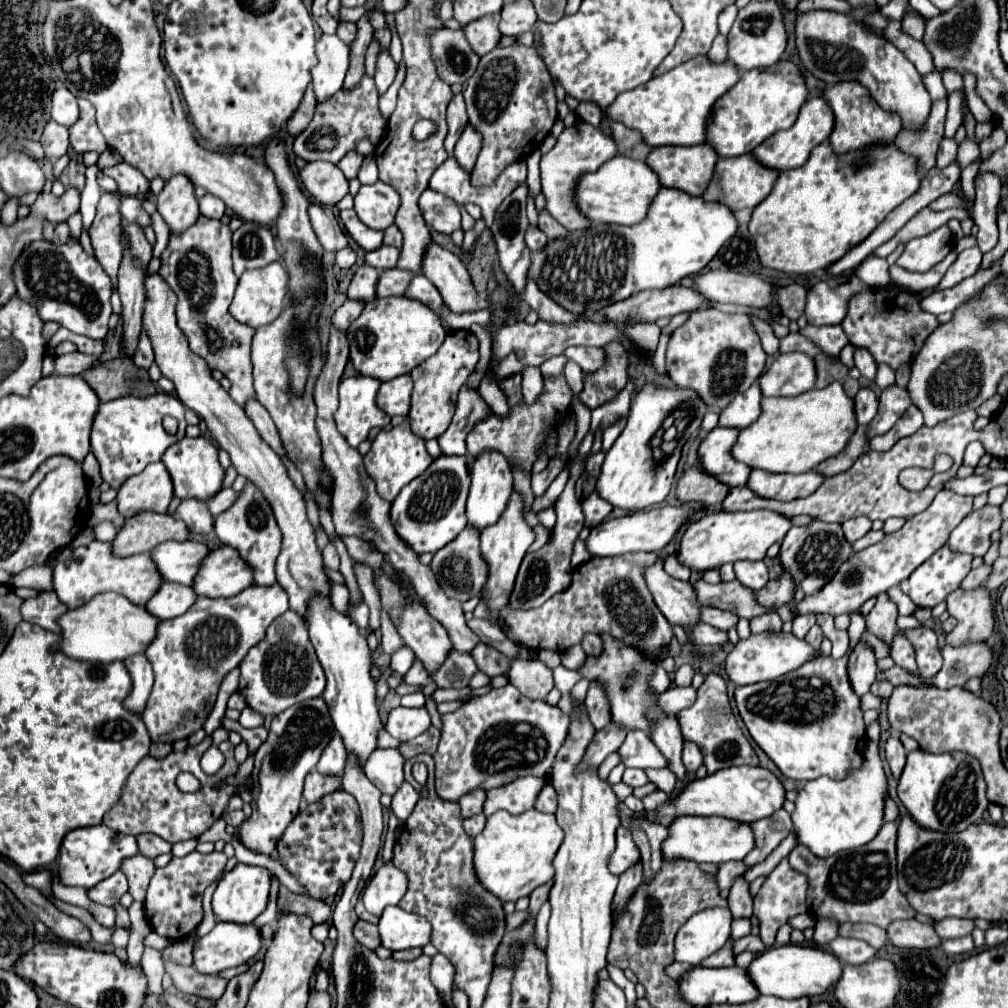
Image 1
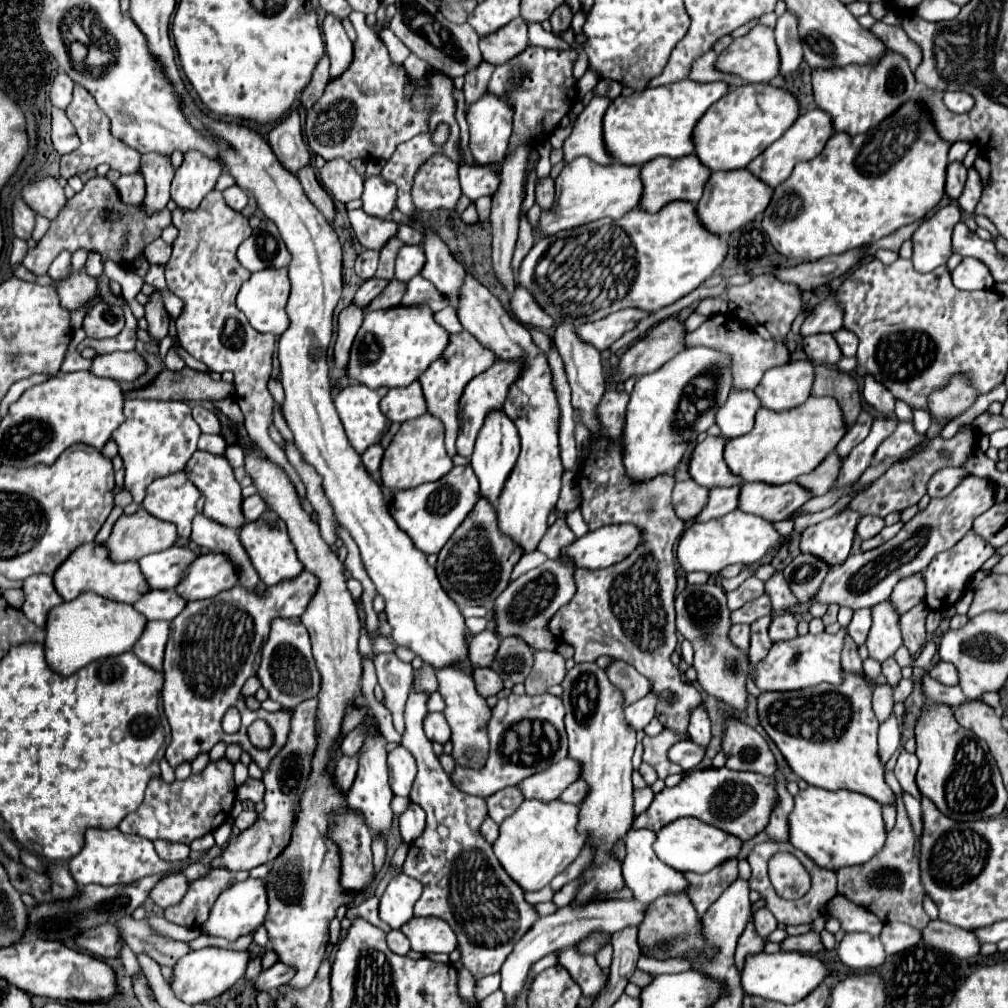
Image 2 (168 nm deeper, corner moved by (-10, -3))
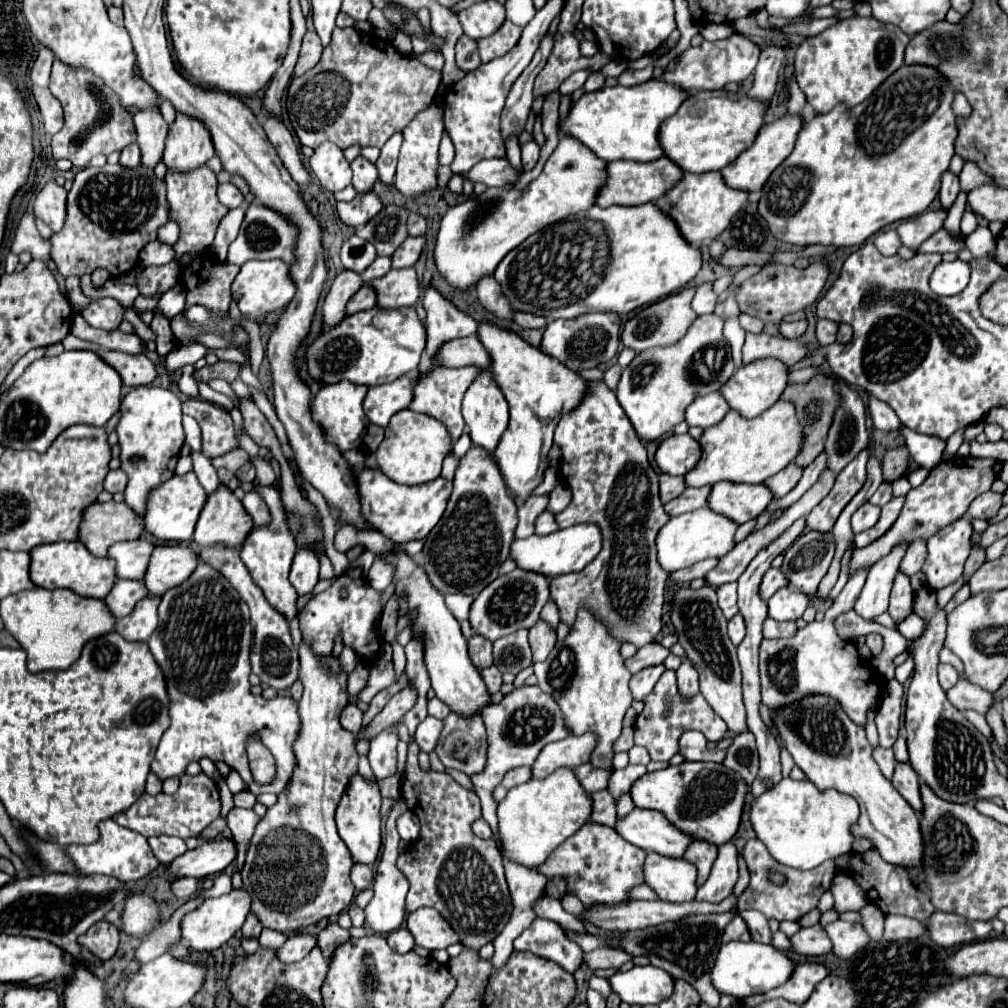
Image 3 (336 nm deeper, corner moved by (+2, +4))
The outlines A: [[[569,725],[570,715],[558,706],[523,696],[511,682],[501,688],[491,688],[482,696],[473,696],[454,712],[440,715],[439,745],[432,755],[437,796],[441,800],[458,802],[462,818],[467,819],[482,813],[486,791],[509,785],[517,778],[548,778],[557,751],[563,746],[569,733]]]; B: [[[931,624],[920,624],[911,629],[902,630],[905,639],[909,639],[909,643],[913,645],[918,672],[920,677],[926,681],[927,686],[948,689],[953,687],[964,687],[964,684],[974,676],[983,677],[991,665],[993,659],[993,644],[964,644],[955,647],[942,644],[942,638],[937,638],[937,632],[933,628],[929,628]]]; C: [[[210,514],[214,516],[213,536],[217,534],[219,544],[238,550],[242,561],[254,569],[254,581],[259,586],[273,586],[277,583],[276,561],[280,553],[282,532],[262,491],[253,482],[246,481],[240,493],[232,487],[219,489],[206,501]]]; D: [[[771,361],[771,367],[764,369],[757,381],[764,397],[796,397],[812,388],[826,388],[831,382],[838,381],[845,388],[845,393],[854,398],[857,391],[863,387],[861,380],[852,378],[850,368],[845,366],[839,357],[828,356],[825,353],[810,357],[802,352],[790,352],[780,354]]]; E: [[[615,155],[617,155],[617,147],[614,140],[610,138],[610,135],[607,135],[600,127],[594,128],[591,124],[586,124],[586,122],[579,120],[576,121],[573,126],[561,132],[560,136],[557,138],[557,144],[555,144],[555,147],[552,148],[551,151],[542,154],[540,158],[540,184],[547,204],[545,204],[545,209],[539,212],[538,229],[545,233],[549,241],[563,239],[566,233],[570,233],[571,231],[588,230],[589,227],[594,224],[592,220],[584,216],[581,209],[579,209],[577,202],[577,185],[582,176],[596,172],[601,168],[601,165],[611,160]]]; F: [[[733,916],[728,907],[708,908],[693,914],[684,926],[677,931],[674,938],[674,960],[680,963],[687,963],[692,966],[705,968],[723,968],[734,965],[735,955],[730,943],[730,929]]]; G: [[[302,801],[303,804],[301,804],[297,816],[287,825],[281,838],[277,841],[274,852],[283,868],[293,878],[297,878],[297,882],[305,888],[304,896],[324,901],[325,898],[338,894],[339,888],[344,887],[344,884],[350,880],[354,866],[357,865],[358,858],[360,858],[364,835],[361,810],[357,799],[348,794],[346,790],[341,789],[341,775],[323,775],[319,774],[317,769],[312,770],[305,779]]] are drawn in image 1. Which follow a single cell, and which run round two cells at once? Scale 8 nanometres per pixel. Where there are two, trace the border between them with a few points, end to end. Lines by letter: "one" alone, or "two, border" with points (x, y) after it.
A: two, border (485, 791), (479, 788), (473, 789), (465, 793), (457, 801)
B: two, border (942, 644), (940, 648), (942, 665), (936, 673), (925, 680)
C: two, border (238, 493), (232, 503), (223, 512), (218, 513), (214, 517)
D: two, border (814, 357), (816, 372), (816, 386)
E: two, border (544, 209), (556, 220), (568, 232)
F: two, border (730, 939), (705, 957), (698, 965)
G: two, border (340, 789), (337, 788), (332, 792), (326, 793), (311, 803), (303, 804)

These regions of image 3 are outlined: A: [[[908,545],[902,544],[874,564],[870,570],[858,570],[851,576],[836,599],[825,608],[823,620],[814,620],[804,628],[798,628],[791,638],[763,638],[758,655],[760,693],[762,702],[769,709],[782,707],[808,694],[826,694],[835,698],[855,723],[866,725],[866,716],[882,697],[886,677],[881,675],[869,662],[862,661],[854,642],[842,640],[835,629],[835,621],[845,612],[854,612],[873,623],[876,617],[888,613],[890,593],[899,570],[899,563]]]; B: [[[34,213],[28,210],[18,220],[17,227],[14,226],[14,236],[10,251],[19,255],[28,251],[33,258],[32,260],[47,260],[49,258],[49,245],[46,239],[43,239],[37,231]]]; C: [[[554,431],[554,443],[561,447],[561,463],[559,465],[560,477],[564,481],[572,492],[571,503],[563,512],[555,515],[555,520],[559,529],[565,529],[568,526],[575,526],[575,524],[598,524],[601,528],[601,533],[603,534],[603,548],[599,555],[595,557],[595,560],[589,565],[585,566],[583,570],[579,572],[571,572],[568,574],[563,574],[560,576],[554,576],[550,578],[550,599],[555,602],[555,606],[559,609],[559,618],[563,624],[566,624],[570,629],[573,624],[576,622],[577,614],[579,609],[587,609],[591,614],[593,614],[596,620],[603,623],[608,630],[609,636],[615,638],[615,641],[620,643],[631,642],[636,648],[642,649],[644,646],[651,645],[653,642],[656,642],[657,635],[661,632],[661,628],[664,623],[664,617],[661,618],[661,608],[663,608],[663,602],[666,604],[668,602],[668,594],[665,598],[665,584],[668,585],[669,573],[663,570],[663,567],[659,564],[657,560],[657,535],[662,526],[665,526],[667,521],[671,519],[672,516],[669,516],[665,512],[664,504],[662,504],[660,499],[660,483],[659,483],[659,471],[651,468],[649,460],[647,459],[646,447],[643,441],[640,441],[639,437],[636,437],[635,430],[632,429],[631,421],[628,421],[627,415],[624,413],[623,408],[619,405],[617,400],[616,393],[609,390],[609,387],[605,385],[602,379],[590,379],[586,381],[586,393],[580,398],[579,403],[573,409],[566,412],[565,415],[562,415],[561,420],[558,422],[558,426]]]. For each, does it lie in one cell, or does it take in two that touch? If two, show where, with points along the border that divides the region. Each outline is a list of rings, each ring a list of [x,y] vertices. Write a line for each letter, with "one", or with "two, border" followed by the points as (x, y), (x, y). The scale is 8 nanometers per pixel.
A: two, border (868, 570), (859, 595), (852, 607), (853, 609)
B: one
C: one

